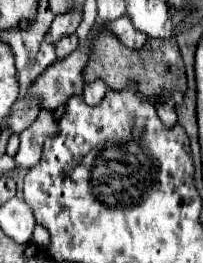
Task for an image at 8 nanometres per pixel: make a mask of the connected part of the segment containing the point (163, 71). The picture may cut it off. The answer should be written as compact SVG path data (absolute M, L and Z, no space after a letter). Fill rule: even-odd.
M100 29L94 45L92 45L92 57L88 57L88 65L84 69L84 81L90 83L94 79L104 79L108 89L126 89L128 81L138 83L138 91L146 97L170 97L172 93L184 93L186 91L186 73L184 63L180 57L180 49L176 45L176 39L148 39L142 47L142 51L132 51L124 45L120 45L118 37L112 37L108 29Z

